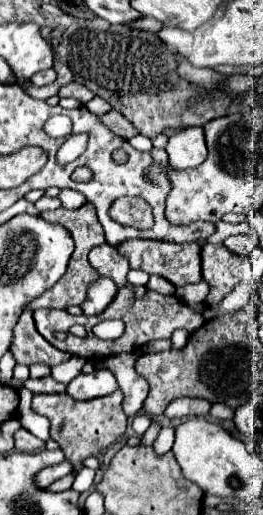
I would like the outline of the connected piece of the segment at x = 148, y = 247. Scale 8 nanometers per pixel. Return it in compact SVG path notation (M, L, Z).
M125 240L117 246L119 254L129 260L131 268L143 270L147 274L157 274L169 280L173 286L185 286L201 280L201 246L191 244L173 244L173 242L161 242L161 240Z

